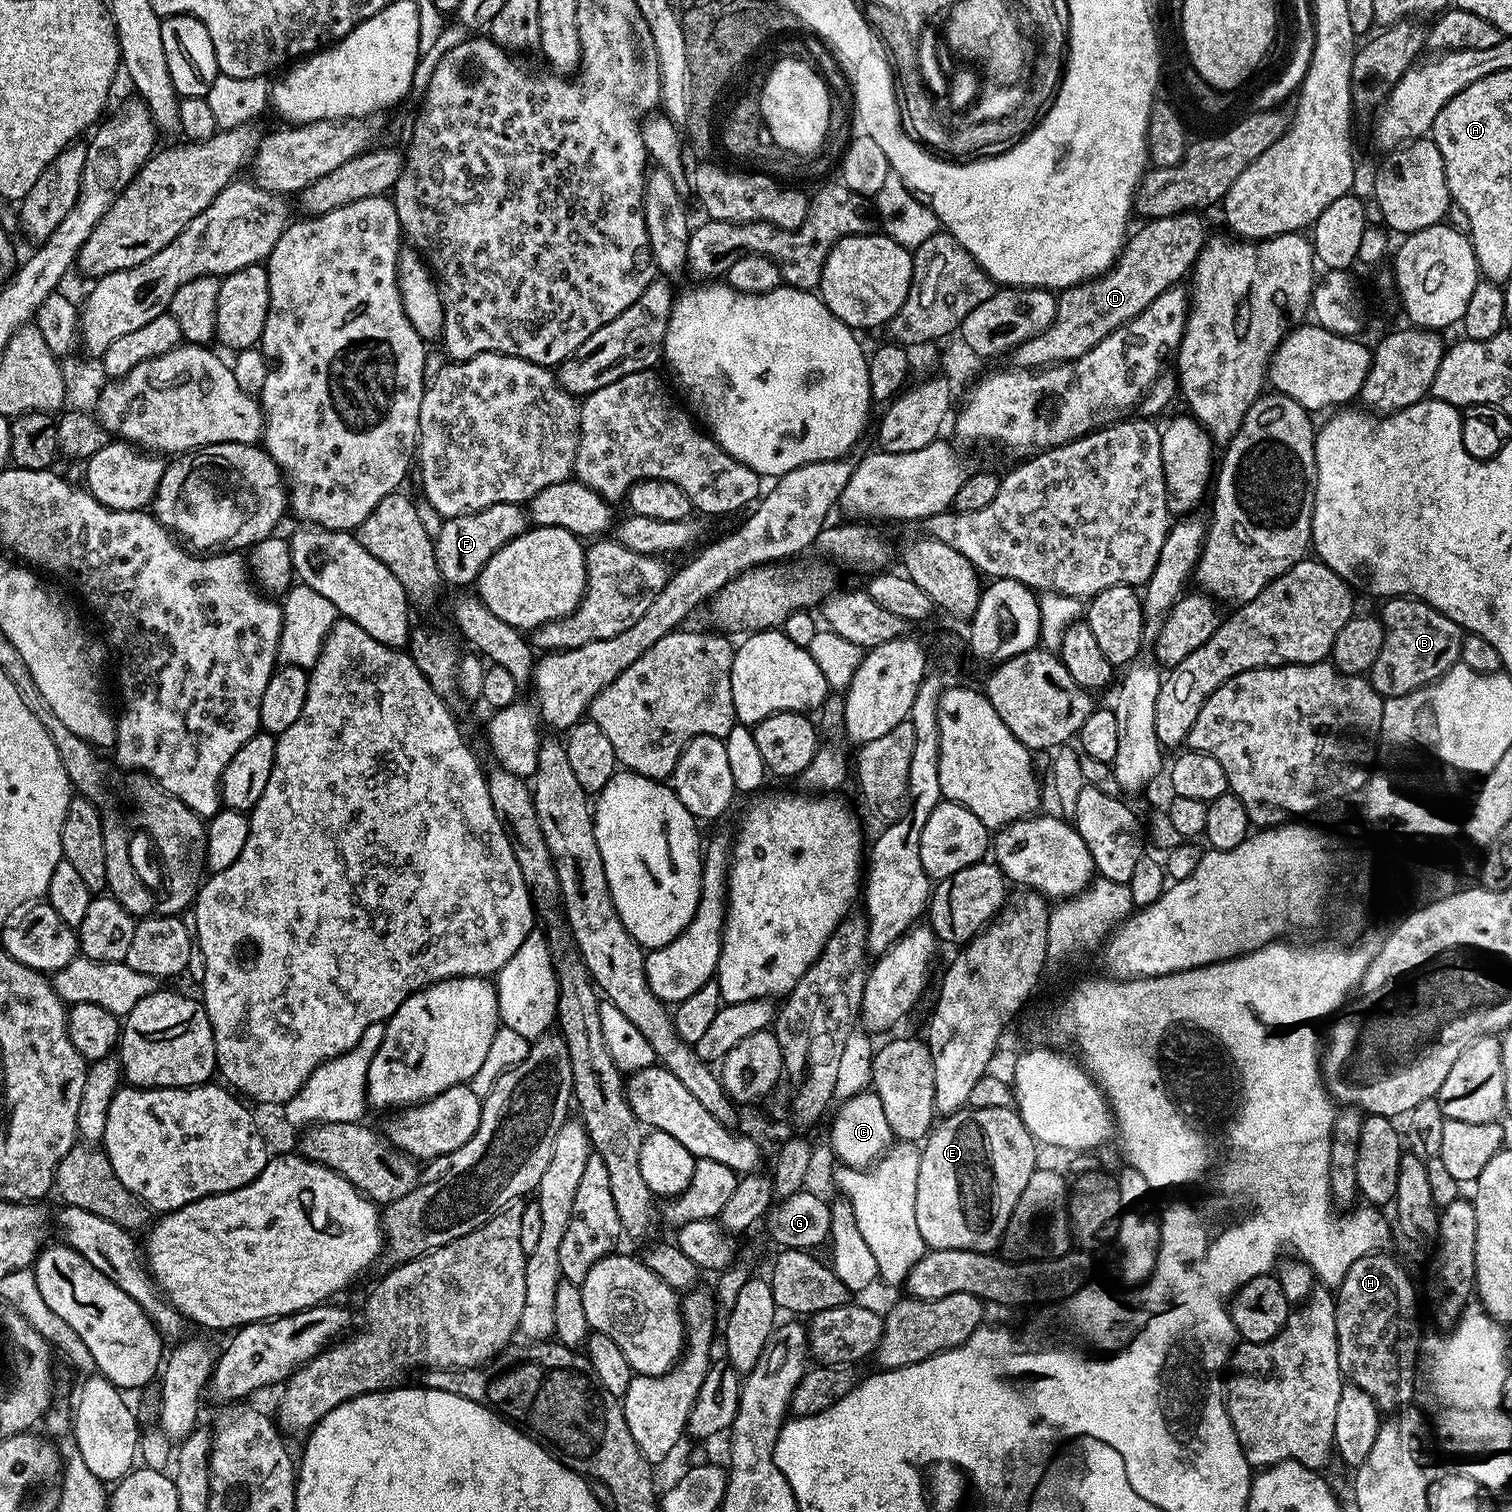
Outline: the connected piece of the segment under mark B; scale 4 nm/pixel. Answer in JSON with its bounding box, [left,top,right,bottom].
[1370,596,1465,698]

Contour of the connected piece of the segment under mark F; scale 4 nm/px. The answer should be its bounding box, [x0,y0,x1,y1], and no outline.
[434,502,530,585]

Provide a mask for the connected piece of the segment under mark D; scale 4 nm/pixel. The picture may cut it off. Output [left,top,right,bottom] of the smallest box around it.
[1014,211,1206,369]

